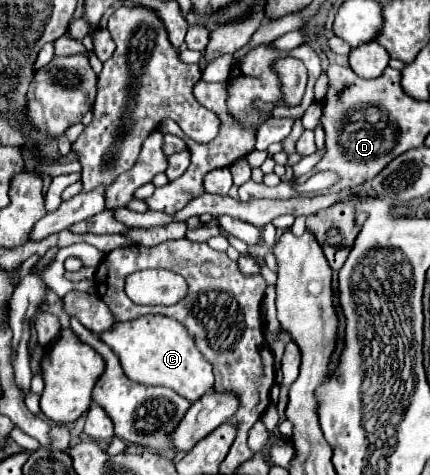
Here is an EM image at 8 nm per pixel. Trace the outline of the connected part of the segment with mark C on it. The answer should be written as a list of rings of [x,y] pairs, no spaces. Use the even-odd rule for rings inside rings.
[[[147,315],[125,323],[117,321],[109,331],[101,335],[101,339],[119,357],[121,367],[131,381],[169,387],[175,393],[181,393],[189,401],[197,401],[213,387],[215,379],[211,363],[205,357],[201,357],[189,331],[185,331],[185,327],[175,319],[161,315]]]

